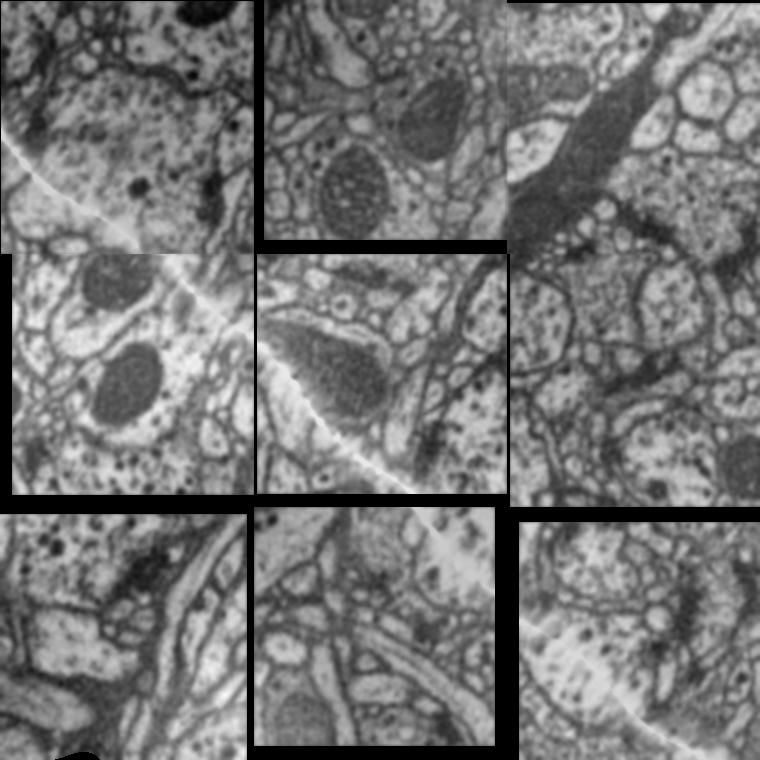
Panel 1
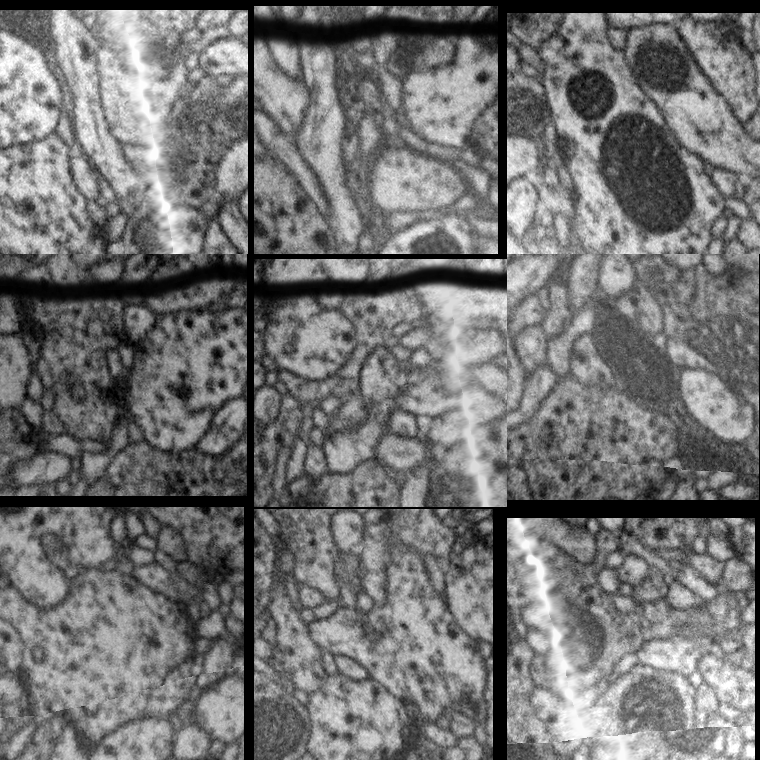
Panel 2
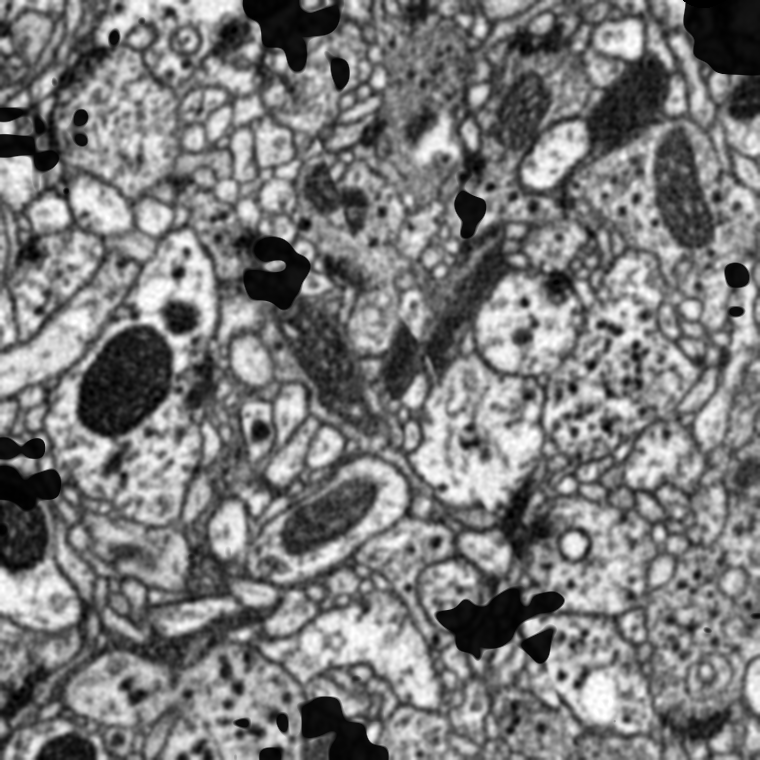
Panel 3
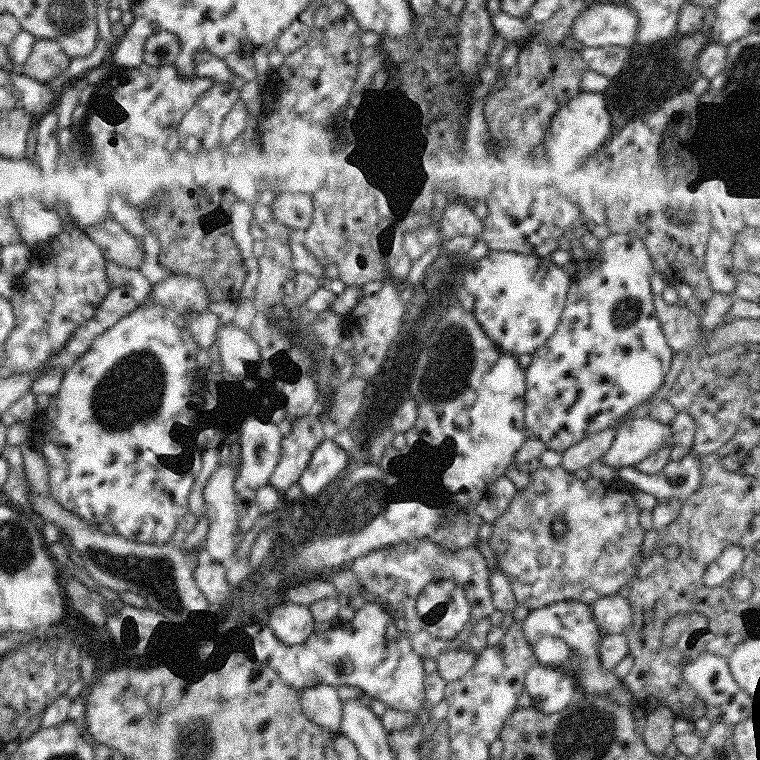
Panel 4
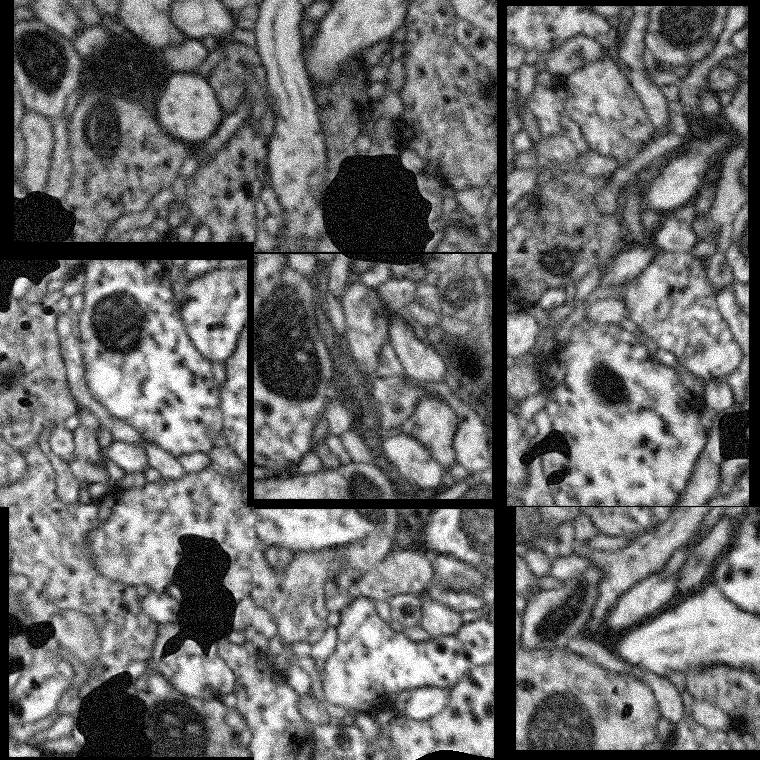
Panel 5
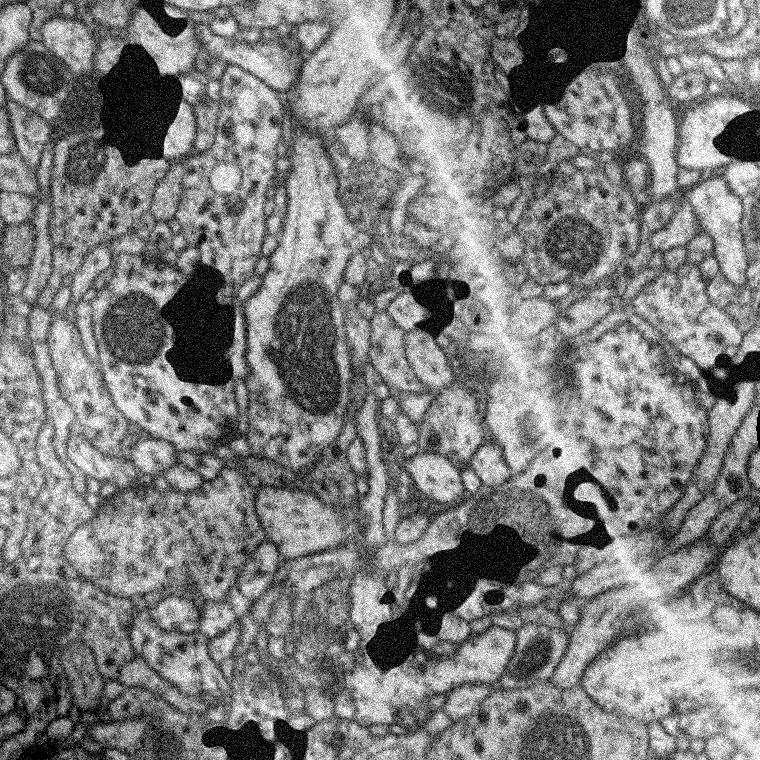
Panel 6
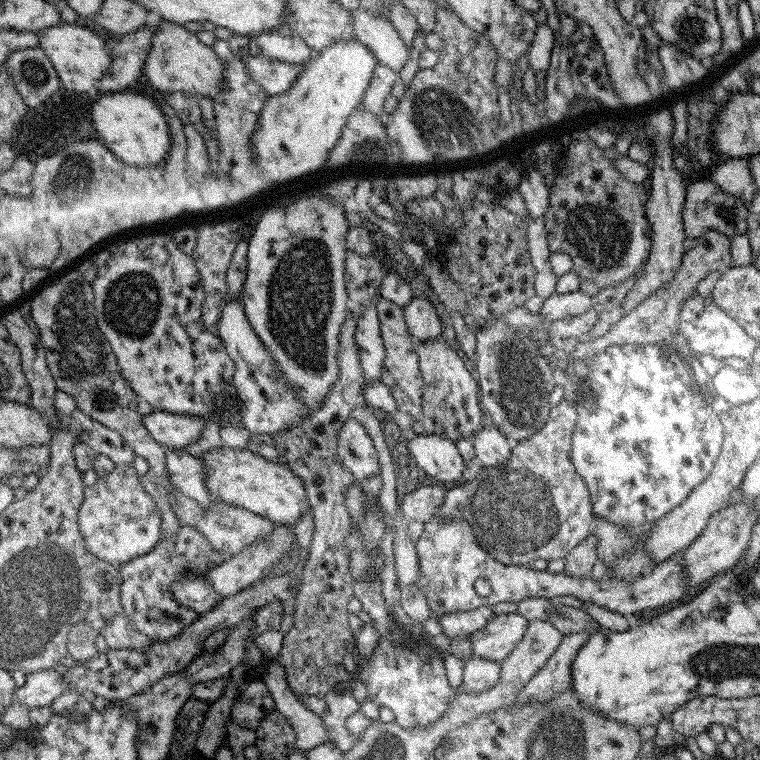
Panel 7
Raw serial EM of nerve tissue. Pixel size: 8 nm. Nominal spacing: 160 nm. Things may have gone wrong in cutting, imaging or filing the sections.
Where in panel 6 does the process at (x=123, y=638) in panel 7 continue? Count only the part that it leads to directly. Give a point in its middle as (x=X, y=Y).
(x=138, y=674)

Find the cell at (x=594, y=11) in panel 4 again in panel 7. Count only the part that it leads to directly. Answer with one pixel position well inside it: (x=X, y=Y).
(x=276, y=78)

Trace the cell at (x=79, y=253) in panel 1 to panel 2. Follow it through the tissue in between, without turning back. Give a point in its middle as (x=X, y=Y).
(x=191, y=743)

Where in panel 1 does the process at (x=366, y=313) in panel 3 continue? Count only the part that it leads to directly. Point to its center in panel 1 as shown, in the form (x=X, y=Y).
(x=414, y=317)

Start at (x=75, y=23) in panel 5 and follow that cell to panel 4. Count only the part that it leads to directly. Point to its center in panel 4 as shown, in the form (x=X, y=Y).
(x=738, y=15)

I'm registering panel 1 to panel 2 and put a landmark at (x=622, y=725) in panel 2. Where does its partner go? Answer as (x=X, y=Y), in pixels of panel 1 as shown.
(x=384, y=201)

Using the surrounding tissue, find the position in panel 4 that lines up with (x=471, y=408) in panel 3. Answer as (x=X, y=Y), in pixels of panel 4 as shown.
(x=455, y=392)

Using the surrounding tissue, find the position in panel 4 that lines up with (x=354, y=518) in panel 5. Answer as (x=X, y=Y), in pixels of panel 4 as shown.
(x=382, y=516)

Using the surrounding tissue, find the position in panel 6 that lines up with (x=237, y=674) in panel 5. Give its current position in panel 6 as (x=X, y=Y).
(x=233, y=686)

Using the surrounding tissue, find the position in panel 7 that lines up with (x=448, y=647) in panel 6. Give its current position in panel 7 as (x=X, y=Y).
(x=452, y=633)

